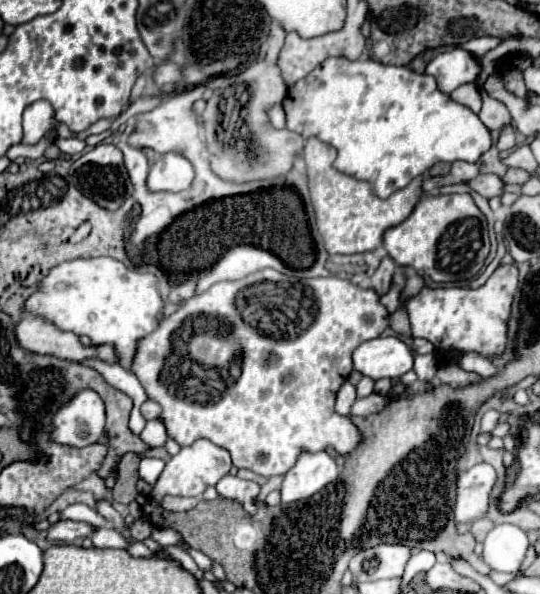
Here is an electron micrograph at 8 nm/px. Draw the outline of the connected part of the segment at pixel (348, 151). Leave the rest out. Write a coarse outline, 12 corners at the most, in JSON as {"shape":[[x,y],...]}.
{"shape":[[327,58],[283,106],[379,198],[493,146],[433,76]]}

